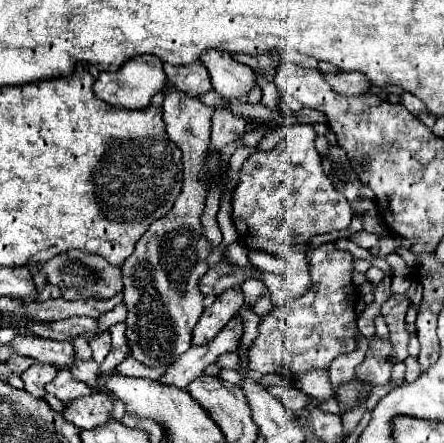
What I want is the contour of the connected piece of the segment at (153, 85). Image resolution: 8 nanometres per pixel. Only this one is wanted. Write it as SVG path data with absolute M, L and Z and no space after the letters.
M137 56L133 60L127 60L117 72L101 72L93 90L95 96L105 100L107 104L127 108L127 110L141 110L151 104L153 94L161 92L165 84L167 84L167 76L163 72L163 62L153 56Z

